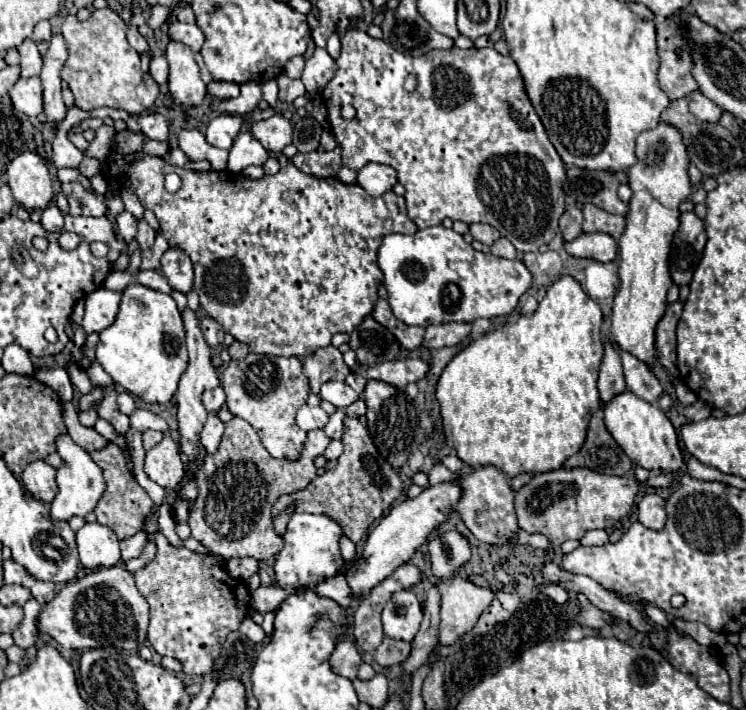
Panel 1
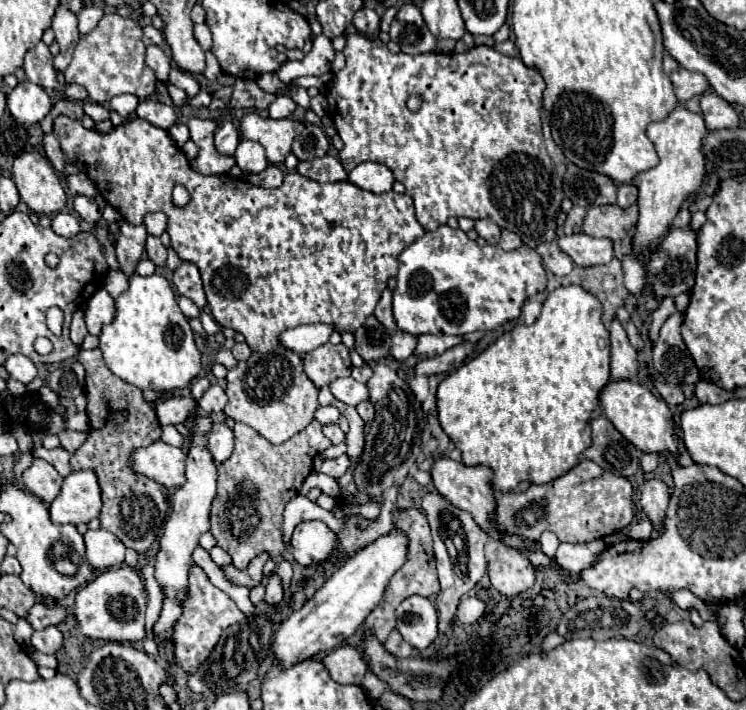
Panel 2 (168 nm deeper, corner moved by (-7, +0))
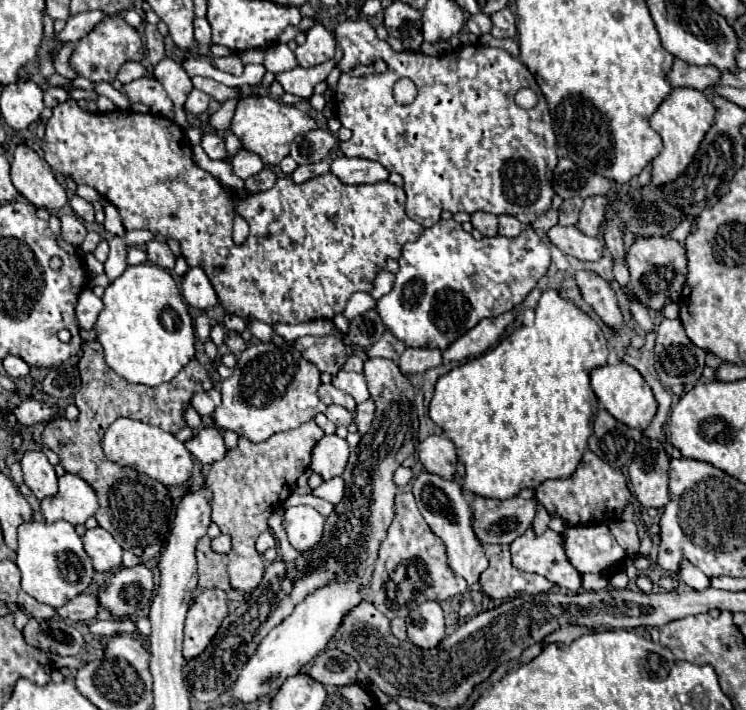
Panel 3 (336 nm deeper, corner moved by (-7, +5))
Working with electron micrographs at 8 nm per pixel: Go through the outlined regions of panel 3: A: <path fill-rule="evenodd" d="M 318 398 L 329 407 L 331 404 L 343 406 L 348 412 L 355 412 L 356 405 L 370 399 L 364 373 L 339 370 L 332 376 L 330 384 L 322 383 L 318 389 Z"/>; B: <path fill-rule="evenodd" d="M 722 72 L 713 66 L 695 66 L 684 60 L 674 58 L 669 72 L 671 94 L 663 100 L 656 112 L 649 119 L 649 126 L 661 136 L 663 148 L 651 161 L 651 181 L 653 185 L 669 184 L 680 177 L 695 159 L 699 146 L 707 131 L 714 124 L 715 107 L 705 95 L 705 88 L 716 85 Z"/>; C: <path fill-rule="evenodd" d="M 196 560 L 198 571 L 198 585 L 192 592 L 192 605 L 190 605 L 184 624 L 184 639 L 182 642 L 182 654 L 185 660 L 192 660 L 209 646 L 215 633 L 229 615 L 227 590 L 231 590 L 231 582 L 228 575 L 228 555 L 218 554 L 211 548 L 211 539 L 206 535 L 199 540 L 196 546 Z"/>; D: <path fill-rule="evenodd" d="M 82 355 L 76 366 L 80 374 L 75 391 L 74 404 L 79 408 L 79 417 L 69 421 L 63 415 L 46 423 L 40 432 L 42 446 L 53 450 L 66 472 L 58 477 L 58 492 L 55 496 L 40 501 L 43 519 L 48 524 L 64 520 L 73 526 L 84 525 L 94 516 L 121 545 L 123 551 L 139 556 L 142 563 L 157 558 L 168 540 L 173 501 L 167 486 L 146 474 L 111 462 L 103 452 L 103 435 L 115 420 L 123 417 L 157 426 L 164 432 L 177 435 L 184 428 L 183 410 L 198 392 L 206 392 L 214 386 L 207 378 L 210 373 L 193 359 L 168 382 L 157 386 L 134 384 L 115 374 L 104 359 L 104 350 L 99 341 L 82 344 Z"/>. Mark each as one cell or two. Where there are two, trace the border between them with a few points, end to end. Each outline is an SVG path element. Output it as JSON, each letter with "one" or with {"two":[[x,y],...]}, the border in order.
{"A":{"two":[[330,383],[347,393],[356,404]]},"B":{"two":[[672,88],[684,86],[703,91]]},"C":{"two":[[225,591],[216,587],[205,587],[194,599]]},"D":{"two":[[66,472],[69,471],[80,475],[96,494],[98,507],[94,515]]}}

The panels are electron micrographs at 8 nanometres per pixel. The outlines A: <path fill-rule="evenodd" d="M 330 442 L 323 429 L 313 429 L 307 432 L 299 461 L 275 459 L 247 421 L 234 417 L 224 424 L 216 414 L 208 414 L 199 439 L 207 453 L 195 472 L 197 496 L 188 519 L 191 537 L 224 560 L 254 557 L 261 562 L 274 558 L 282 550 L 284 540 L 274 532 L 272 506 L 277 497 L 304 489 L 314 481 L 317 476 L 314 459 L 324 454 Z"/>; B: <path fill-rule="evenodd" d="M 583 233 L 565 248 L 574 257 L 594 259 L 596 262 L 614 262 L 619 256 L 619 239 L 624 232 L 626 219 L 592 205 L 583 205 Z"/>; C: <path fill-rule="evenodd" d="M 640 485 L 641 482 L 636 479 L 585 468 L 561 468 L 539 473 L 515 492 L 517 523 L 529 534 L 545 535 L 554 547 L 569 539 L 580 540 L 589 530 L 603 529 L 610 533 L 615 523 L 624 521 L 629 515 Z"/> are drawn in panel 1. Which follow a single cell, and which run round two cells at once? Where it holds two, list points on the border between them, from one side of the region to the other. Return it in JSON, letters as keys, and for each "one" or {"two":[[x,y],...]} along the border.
{"A":{"two":[[225,424],[219,445],[212,453],[207,453]]},"B":{"two":[[583,233],[605,232],[617,241]]},"C":"one"}

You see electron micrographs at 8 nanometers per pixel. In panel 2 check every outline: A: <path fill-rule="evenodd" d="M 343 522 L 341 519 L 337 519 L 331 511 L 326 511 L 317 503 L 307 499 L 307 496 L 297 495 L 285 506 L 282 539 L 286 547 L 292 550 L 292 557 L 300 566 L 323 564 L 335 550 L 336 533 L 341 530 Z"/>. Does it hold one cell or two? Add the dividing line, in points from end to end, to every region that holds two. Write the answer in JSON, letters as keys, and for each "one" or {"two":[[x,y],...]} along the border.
{"A":{"two":[[335,533],[322,520],[303,520],[291,533],[290,547]]}}

